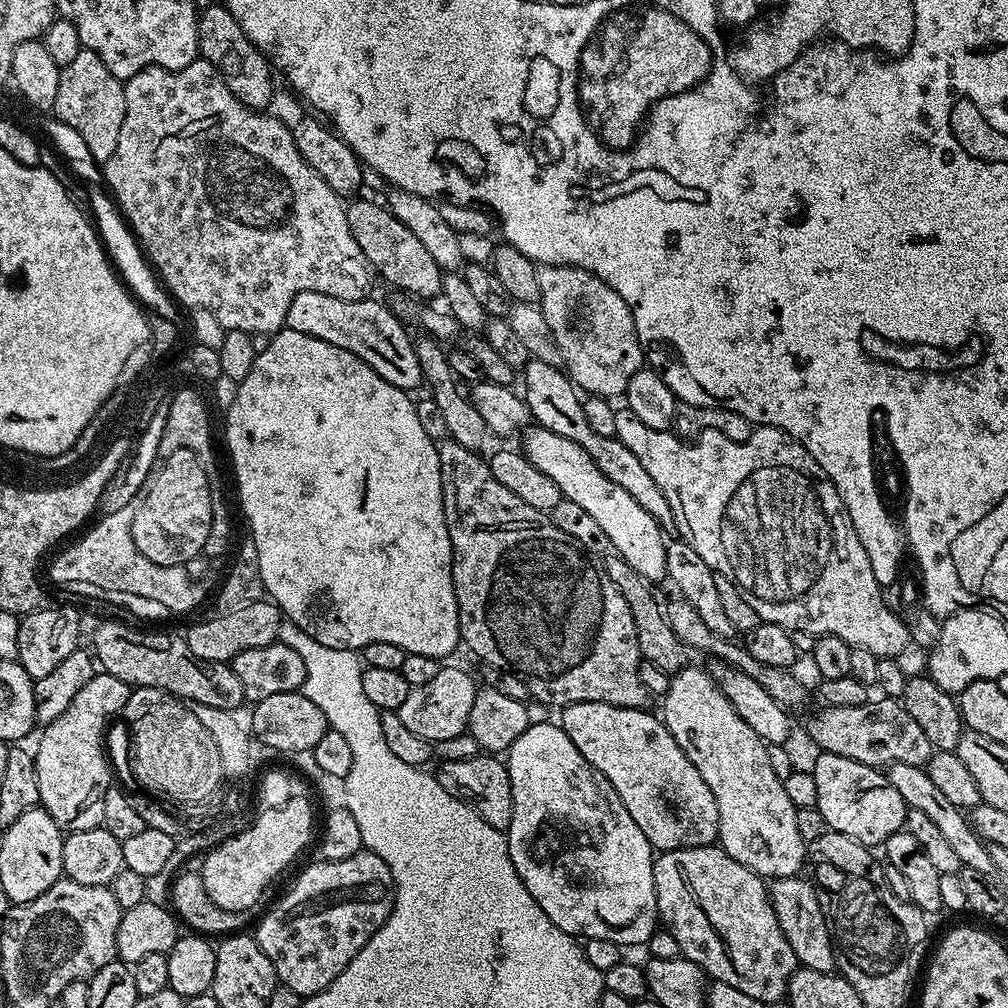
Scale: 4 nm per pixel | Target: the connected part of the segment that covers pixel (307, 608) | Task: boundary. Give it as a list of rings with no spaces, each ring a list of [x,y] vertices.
[[[285,326],[269,340],[272,341],[265,348],[263,345],[257,351],[250,374],[239,381],[237,388],[240,389],[228,408],[228,421],[224,424],[232,468],[236,471],[236,488],[240,491],[240,508],[258,548],[258,567],[265,593],[291,623],[306,630],[322,646],[362,650],[370,642],[391,642],[402,646],[408,654],[426,654],[435,660],[445,658],[461,643],[458,602],[452,581],[452,543],[444,517],[440,450],[430,434],[422,430],[413,397],[408,397],[411,395],[405,389],[386,382],[362,358],[350,354],[350,350],[330,346],[322,338],[310,338],[310,334],[298,334],[298,330]]]

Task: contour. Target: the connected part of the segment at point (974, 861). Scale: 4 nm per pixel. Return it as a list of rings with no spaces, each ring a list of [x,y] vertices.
[[[898,762],[897,764],[887,765],[886,775],[890,786],[894,786],[894,790],[898,790],[898,794],[902,794],[904,804],[914,810],[922,810],[922,814],[927,814],[936,823],[938,830],[942,830],[942,835],[949,840],[954,854],[958,854],[963,867],[978,870],[987,876],[996,876],[994,862],[990,862],[988,845],[973,830],[969,817],[965,815],[962,809],[954,806],[954,802],[950,802],[950,798],[946,798],[941,794],[938,791],[938,786],[934,786],[934,782],[930,782],[924,768],[906,766],[906,762]]]

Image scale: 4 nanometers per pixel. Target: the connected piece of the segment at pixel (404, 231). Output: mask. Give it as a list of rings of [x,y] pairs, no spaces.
[[[353,199],[347,205],[350,234],[354,234],[354,242],[362,246],[362,254],[366,254],[373,273],[379,279],[381,276],[386,283],[393,284],[393,289],[407,292],[421,301],[431,301],[431,296],[439,297],[445,273],[440,270],[426,246],[387,207],[379,208],[372,200],[360,199]]]

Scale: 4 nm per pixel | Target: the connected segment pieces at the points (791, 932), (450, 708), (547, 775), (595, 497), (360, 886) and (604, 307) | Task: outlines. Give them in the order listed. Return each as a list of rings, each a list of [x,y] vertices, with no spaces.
[[[803,875],[781,876],[771,881],[768,896],[772,899],[774,914],[778,914],[778,926],[794,950],[797,965],[818,970],[819,972],[836,972],[836,950],[832,943],[832,932],[822,914],[818,894],[811,881]]]
[[[442,666],[438,674],[426,686],[412,688],[400,707],[402,722],[418,738],[429,742],[437,742],[444,739],[458,738],[459,735],[467,733],[470,709],[474,707],[474,698],[478,691],[478,684],[472,681],[468,672],[460,668],[448,668]]]
[[[552,722],[552,724],[529,723],[527,730],[518,734],[516,741],[508,747],[506,763],[510,774],[510,790],[514,798],[514,814],[510,818],[510,826],[506,829],[510,862],[514,862],[514,870],[518,870],[518,878],[522,878],[526,890],[530,890],[530,894],[534,894],[534,902],[538,902],[538,906],[542,906],[542,910],[546,910],[546,918],[550,918],[550,922],[554,922],[554,926],[558,926],[558,930],[584,940],[602,938],[606,942],[614,942],[621,946],[627,946],[627,944],[647,945],[648,939],[658,931],[656,887],[652,869],[654,849],[652,843],[646,838],[646,834],[642,834],[642,830],[638,830],[638,822],[634,822],[634,818],[630,818],[630,810],[626,810],[626,806],[622,806],[622,798],[618,798],[614,786],[610,786],[608,779],[592,768],[590,762],[586,762],[586,758],[582,758],[578,746],[574,746],[574,742],[570,742],[570,738],[556,722]]]
[[[539,426],[529,427],[523,436],[524,455],[530,462],[534,462],[534,466],[538,466],[538,470],[542,470],[542,474],[554,478],[561,497],[570,502],[578,502],[578,506],[583,506],[597,520],[606,538],[610,538],[614,551],[623,560],[630,562],[630,566],[634,566],[634,570],[643,580],[663,581],[668,575],[668,544],[658,521],[650,518],[650,514],[646,514],[646,510],[642,510],[642,506],[638,506],[638,502],[634,502],[634,498],[630,498],[630,494],[626,494],[622,486],[610,482],[610,478],[606,478],[606,474],[602,474],[602,470],[594,466],[594,458],[590,458],[590,454],[586,454],[586,450],[578,446],[578,442],[570,442],[570,438],[562,438],[562,434],[554,434],[554,430]]]
[[[362,850],[350,858],[342,858],[341,860],[326,860],[320,858],[317,859],[317,861],[317,864],[310,865],[309,868],[293,882],[292,889],[261,918],[260,925],[254,929],[254,935],[258,946],[262,950],[262,954],[266,954],[266,958],[270,958],[270,962],[274,966],[277,981],[286,985],[290,990],[294,990],[294,994],[305,998],[318,994],[322,990],[326,990],[326,986],[330,986],[330,982],[334,982],[334,978],[338,978],[338,974],[342,974],[342,970],[346,970],[350,958],[354,958],[354,954],[358,954],[358,950],[362,950],[366,946],[366,942],[370,942],[370,938],[374,938],[376,931],[386,922],[386,918],[391,914],[392,907],[396,901],[396,883],[392,877],[392,871],[386,866],[386,862],[382,862],[382,858],[378,858],[378,854]]]
[[[571,264],[543,265],[537,276],[540,287],[538,303],[546,318],[546,326],[550,326],[550,334],[558,346],[569,380],[584,394],[605,398],[623,397],[630,386],[630,378],[634,378],[637,370],[646,364],[644,350],[638,342],[632,309],[628,307],[628,303],[602,278]]]

